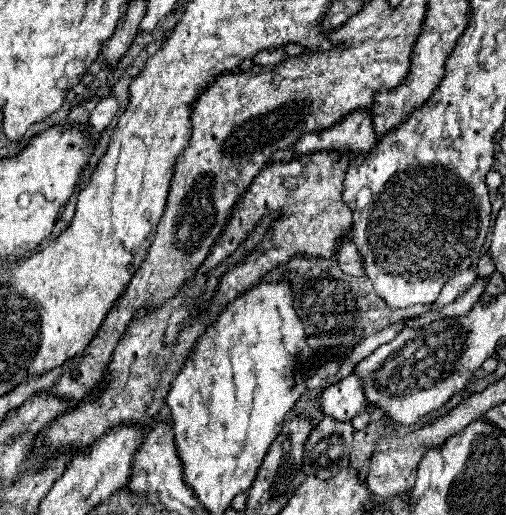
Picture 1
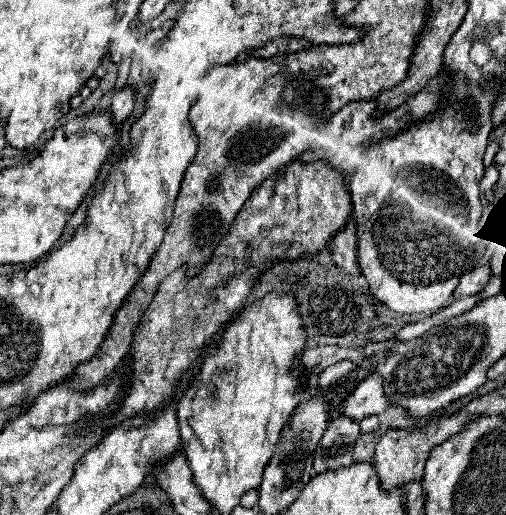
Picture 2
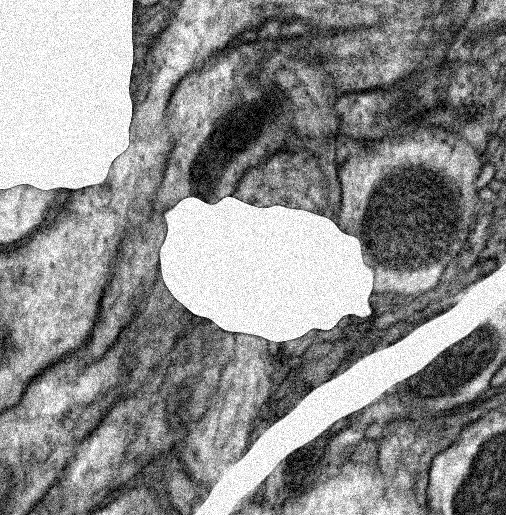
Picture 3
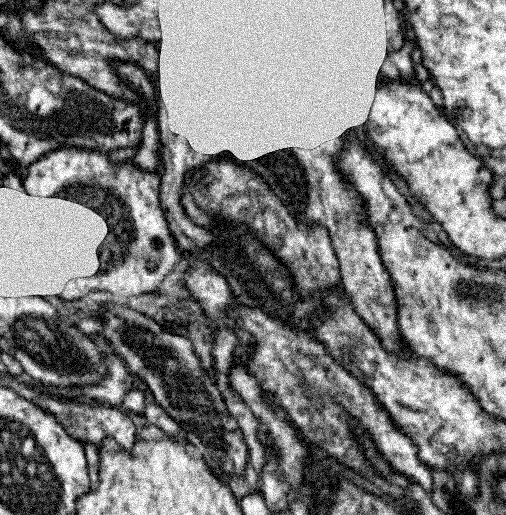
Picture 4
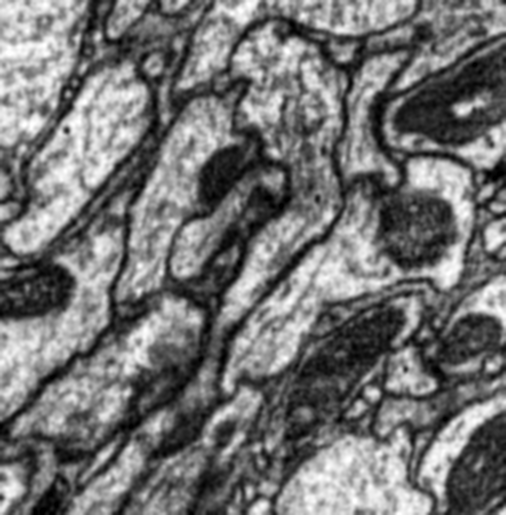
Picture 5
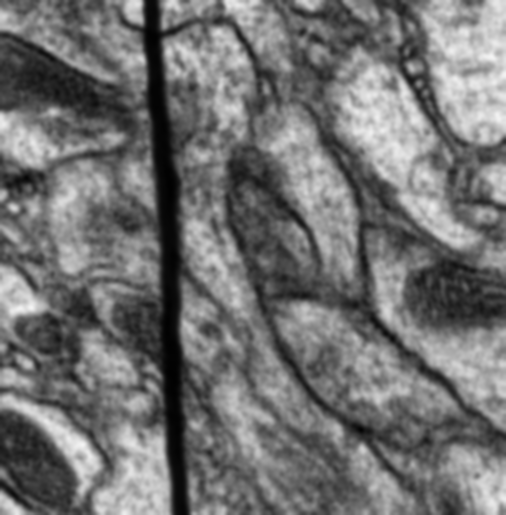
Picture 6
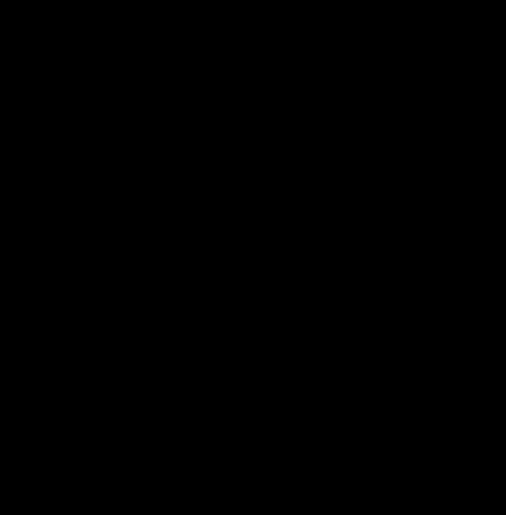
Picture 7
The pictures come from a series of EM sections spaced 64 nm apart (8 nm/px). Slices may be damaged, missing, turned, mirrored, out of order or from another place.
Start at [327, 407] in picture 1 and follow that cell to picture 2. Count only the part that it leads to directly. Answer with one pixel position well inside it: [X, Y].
[369, 399]

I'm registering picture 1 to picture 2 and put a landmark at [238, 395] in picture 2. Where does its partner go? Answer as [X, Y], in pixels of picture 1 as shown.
[231, 391]

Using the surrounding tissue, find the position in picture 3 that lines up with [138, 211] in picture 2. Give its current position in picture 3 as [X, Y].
[122, 196]

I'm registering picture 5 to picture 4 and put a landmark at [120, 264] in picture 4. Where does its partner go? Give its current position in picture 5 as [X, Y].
[385, 264]

